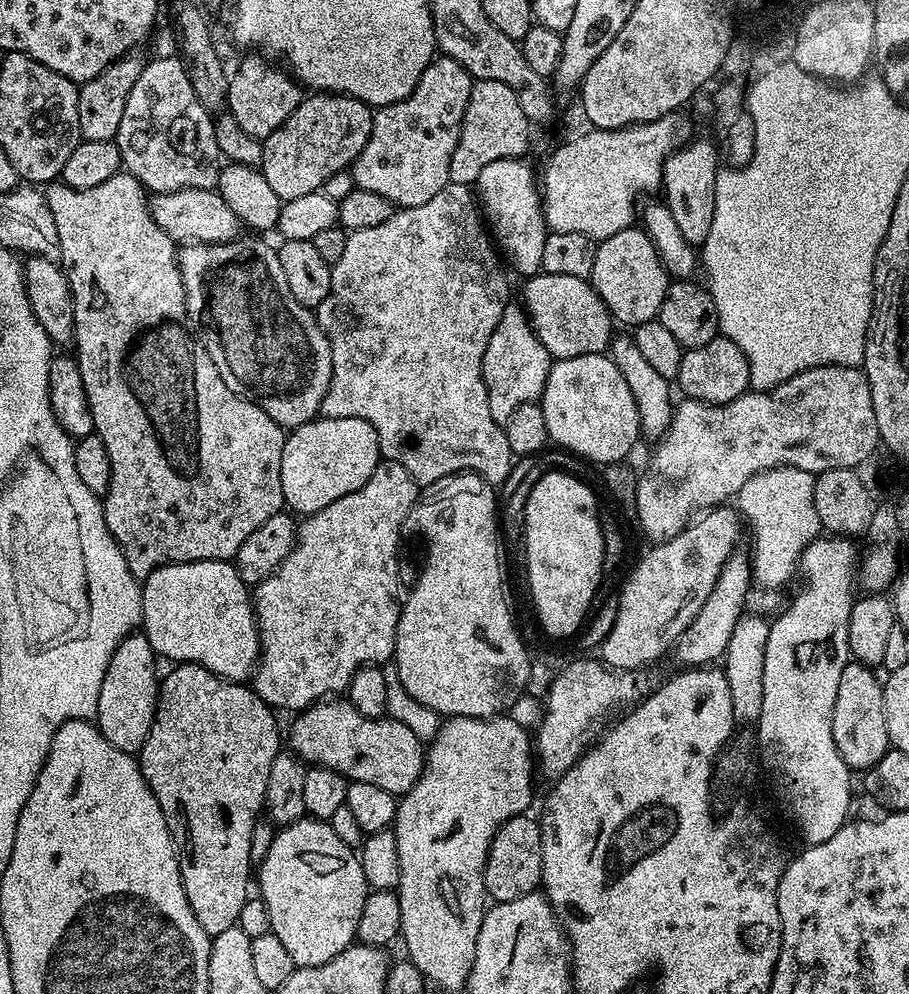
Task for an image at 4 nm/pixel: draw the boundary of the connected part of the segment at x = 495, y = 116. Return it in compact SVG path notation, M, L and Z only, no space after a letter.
M493 80L475 81L470 90L470 102L466 102L466 114L460 123L458 146L454 146L454 154L450 158L451 183L475 185L478 174L482 174L490 162L523 157L528 148L528 131L528 119L526 114L522 114L518 94L514 94L510 86Z

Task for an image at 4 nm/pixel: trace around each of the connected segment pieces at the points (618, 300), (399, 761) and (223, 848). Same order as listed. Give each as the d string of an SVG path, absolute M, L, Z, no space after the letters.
M633 226L618 230L618 234L610 234L610 238L597 243L590 283L617 325L635 326L659 317L670 277L656 243L648 237L643 227Z
M325 698L305 708L293 720L296 721L292 729L286 732L287 747L309 765L334 770L349 782L371 782L382 790L390 790L390 794L399 798L416 785L424 769L425 741L418 739L407 726L402 726L402 722L391 718L371 720L358 714L358 710L354 710L347 699Z
M177 663L168 673L163 673L162 679L158 684L156 693L156 713L154 722L150 726L150 734L146 734L146 742L141 746L138 753L138 763L154 798L158 798L158 806L173 821L188 827L188 841L182 844L180 858L180 880L184 883L186 898L190 902L190 910L194 910L194 918L198 918L198 924L202 930L210 937L222 934L222 930L230 930L237 927L242 914L242 906L250 899L248 892L248 879L253 879L254 865L250 858L250 830L254 830L254 822L261 815L264 808L264 795L266 794L266 778L270 778L270 765L274 758L282 751L282 728L276 725L277 713L265 700L252 691L247 683L234 680L223 680L221 676L214 675L210 670L206 670L197 664Z

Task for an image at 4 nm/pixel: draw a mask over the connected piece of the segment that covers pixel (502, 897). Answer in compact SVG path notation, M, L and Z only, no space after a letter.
M525 814L510 818L494 834L484 867L484 891L493 901L510 902L537 891L542 881L542 834L539 823Z

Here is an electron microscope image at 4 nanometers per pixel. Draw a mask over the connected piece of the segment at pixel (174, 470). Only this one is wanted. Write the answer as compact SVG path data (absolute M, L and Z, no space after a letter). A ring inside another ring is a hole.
M115 172L106 182L98 186L90 186L90 190L74 190L69 184L53 182L43 189L46 206L50 206L50 215L54 218L54 226L58 229L58 246L60 259L66 278L70 282L72 309L74 310L74 330L76 342L74 358L78 362L78 370L82 370L82 382L86 386L86 402L90 402L90 414L94 418L93 433L102 438L106 452L110 454L110 490L102 498L106 526L118 542L122 550L122 558L126 558L126 566L130 566L130 574L143 581L154 569L163 564L185 564L186 562L202 562L203 560L231 561L238 554L238 549L266 518L274 518L285 507L282 494L282 450L286 439L285 429L281 428L266 410L262 410L253 400L242 398L222 382L222 374L218 374L218 366L206 354L200 341L190 331L188 311L186 310L186 294L182 286L182 274L178 259L177 241L171 240L154 222L149 197L143 184L138 182L129 172Z

